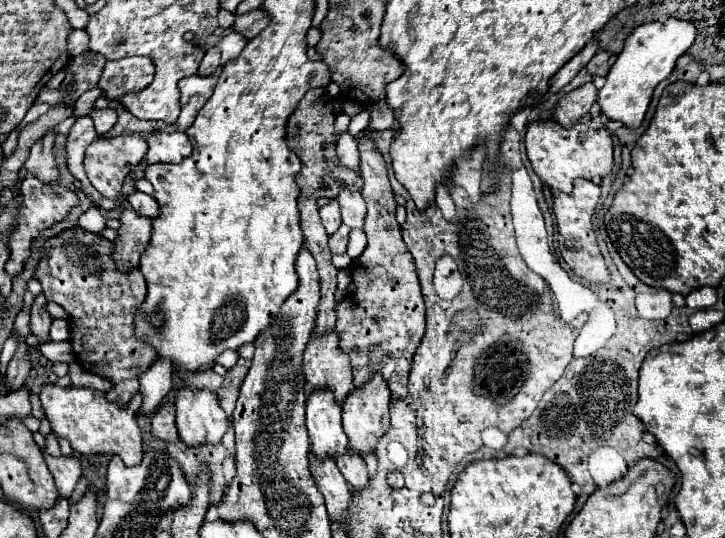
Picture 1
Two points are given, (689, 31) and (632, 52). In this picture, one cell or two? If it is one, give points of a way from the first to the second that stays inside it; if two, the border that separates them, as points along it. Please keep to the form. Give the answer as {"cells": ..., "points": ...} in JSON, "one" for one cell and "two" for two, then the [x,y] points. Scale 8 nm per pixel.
{"cells":"one","points":[[666,39],[637,54]]}

